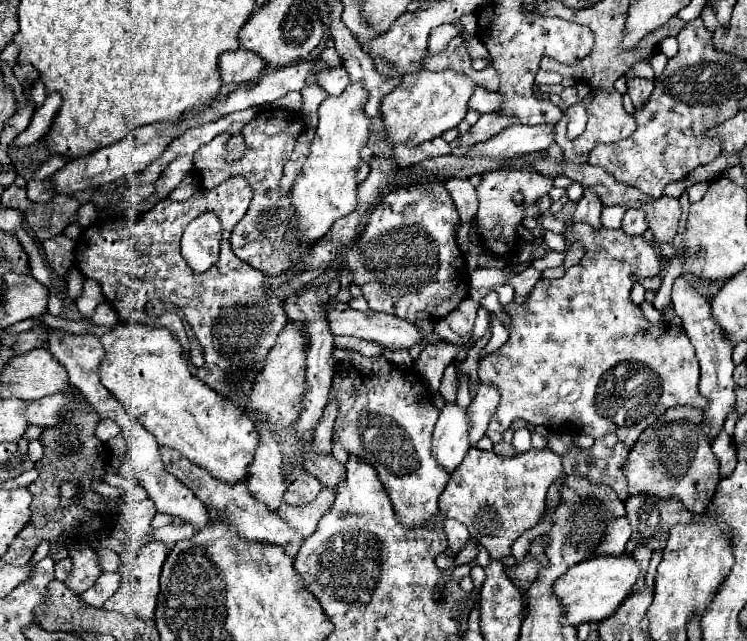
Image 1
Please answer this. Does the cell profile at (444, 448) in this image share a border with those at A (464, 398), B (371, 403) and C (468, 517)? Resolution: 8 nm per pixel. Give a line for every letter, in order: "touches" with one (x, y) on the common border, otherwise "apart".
A: touches (459, 405)
B: touches (430, 447)
C: touches (461, 462)

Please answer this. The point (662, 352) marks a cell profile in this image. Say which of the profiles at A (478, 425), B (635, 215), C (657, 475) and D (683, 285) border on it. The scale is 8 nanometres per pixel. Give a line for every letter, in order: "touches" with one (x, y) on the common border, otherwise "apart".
A: touches (496, 405)
B: touches (629, 234)
C: touches (663, 414)
D: touches (699, 367)

